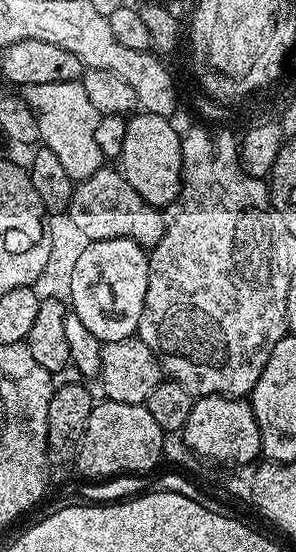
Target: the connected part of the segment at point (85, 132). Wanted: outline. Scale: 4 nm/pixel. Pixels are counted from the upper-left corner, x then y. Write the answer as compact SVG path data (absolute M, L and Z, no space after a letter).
M80 81L39 83L30 85L23 93L25 102L33 109L39 127L39 141L44 148L55 151L59 163L63 163L67 175L74 183L87 180L103 167L99 143L95 143L95 127L102 114L91 104L87 91Z

